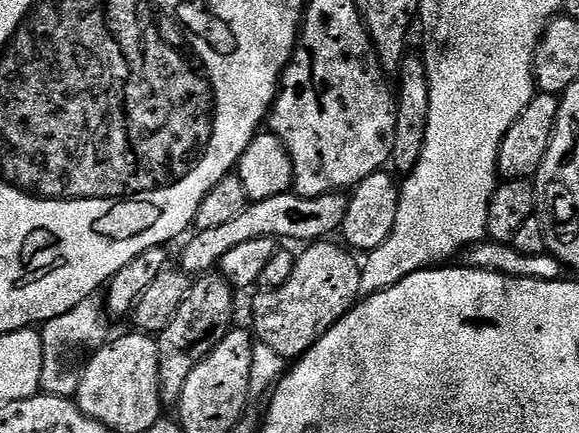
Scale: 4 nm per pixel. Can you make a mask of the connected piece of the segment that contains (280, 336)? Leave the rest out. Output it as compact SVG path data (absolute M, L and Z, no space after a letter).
M319 239L305 244L301 248L304 250L299 250L294 269L290 271L290 277L286 279L286 283L282 283L282 287L277 289L261 288L260 294L252 301L250 329L255 340L259 344L270 347L270 351L274 351L282 358L295 359L299 357L325 333L329 325L333 325L339 317L344 317L352 309L352 306L361 300L361 262L355 261L351 257L353 254L343 244L335 245L334 242L335 240L332 239Z

